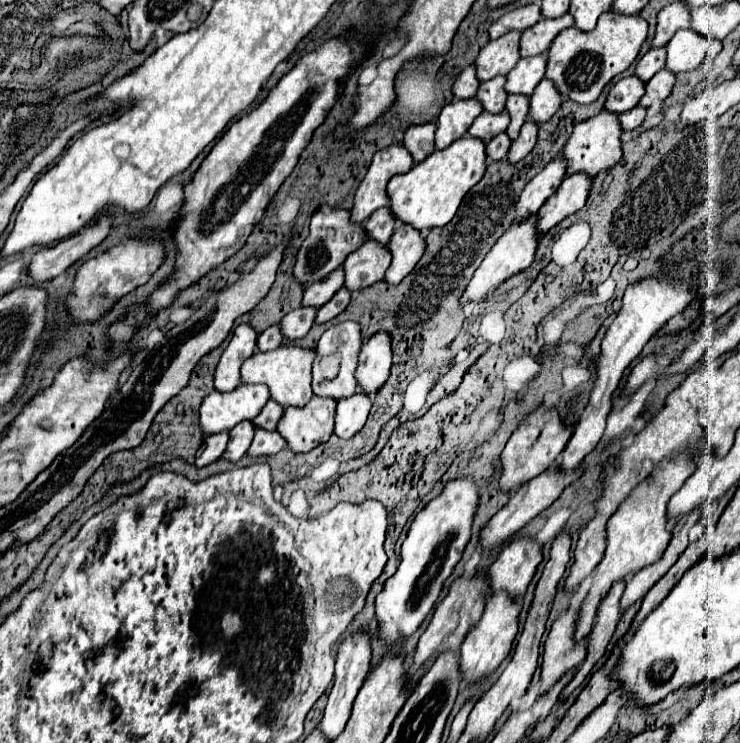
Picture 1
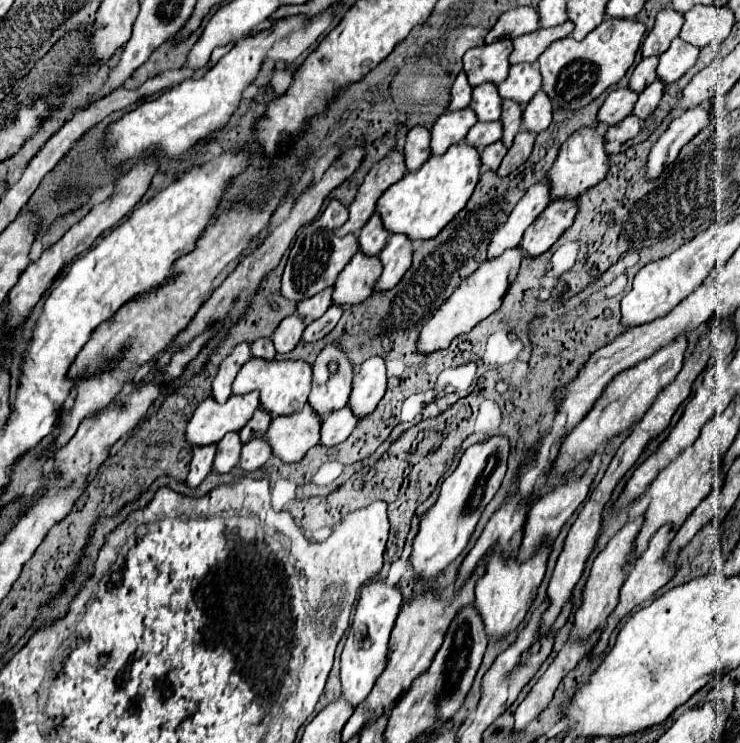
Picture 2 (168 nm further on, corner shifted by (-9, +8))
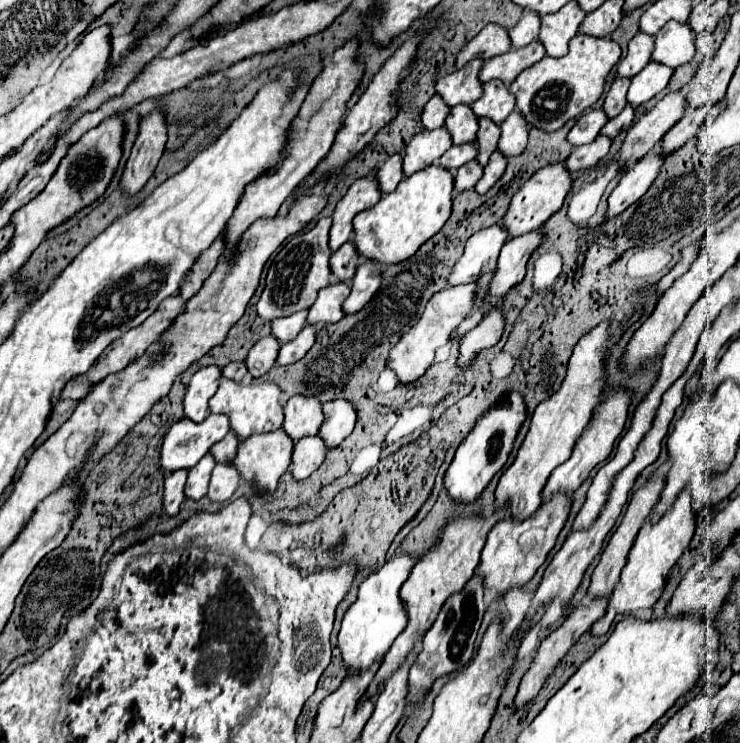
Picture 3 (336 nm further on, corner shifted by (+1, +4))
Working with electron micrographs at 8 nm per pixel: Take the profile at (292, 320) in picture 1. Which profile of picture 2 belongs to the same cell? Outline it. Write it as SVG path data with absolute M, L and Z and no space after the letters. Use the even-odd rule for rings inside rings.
M292 313L282 319L282 323L272 333L272 339L276 341L276 353L288 353L296 343L302 339L302 333L306 329L306 321L302 315Z

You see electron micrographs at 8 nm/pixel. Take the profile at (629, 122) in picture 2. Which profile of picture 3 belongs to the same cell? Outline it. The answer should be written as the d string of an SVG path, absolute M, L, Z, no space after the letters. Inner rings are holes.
M598 135L594 143L576 147L576 149L570 153L570 157L566 159L564 167L566 167L572 175L576 175L578 171L584 171L584 169L594 167L602 157L606 157L608 149L610 149L610 139Z

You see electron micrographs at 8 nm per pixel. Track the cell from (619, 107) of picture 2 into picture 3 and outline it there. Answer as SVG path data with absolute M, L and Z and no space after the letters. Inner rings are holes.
M594 109L594 111L582 115L582 117L576 121L576 125L574 125L574 127L570 129L570 133L566 135L566 141L568 141L570 145L574 145L574 147L592 143L592 141L598 137L600 129L606 125L606 121L608 121L606 113L602 113L602 109Z

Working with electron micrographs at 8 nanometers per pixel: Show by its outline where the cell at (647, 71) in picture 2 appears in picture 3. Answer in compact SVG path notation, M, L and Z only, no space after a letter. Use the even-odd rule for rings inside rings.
M616 79L612 83L612 87L610 87L608 95L606 95L606 101L602 105L608 119L616 117L626 107L626 89L628 89L628 85L630 85L630 79Z

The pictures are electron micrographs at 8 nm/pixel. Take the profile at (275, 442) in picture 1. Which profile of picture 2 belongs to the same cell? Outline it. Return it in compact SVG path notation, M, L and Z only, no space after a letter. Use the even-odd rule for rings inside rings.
M254 437L252 441L248 441L244 445L238 465L244 471L254 471L254 469L262 467L270 457L272 457L272 447L268 445L268 441L264 437Z

